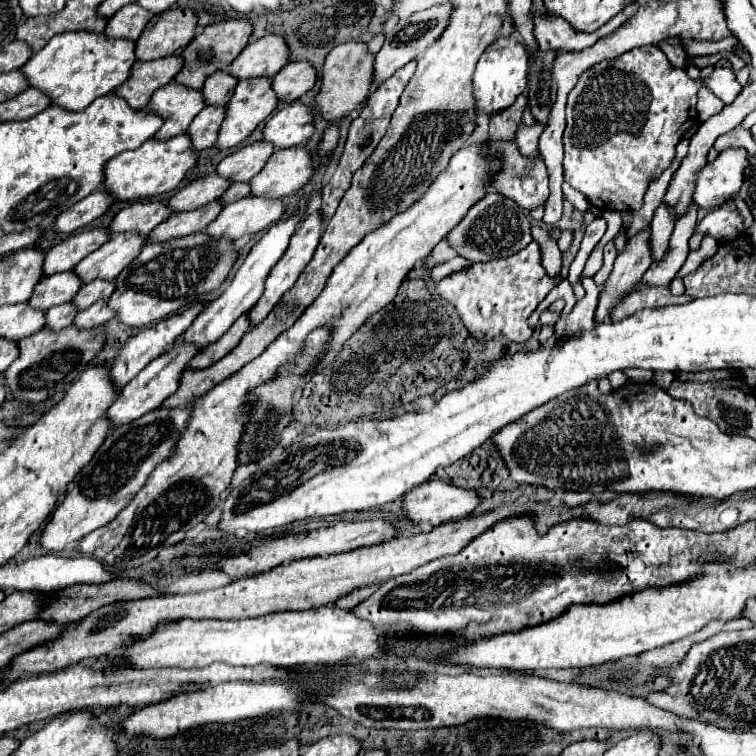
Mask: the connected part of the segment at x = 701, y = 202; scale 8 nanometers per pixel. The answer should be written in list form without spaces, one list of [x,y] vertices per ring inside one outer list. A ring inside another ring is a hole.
[[[724,149],[696,173],[692,201],[700,209],[710,209],[734,199],[742,187],[746,161],[748,153],[744,149]]]

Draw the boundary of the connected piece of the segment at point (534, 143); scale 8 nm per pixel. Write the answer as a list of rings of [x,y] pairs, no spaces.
[[[534,121],[534,125],[522,125],[522,129],[518,129],[518,141],[514,143],[520,147],[522,155],[526,157],[538,155],[538,137],[542,131],[544,127],[538,121]]]

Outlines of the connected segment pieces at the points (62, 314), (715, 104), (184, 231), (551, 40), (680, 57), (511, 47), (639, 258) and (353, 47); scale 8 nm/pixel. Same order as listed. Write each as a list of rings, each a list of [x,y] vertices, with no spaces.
[[[72,301],[56,305],[56,307],[46,311],[46,327],[54,329],[54,331],[60,331],[60,329],[72,325],[76,313],[78,313],[78,309],[76,309],[76,305]]]
[[[701,87],[698,92],[696,110],[699,120],[704,122],[723,109],[722,101],[716,97],[707,87]]]
[[[214,201],[214,203],[208,203],[208,205],[198,207],[194,211],[174,213],[168,221],[158,225],[158,229],[154,229],[154,233],[148,235],[148,241],[158,243],[158,241],[166,241],[166,239],[174,239],[174,237],[186,237],[190,233],[204,231],[210,225],[210,221],[214,221],[220,215],[222,207],[224,205],[220,201]]]
[[[632,3],[624,11],[620,11],[616,17],[612,17],[606,25],[596,29],[594,33],[574,33],[570,23],[562,19],[560,15],[554,15],[546,11],[546,15],[540,15],[532,9],[532,21],[534,21],[534,37],[542,49],[562,49],[562,51],[578,51],[594,45],[604,35],[618,29],[628,17],[636,13],[638,5]]]
[[[666,41],[656,43],[656,45],[664,51],[664,55],[668,57],[668,61],[670,61],[672,65],[684,65],[684,67],[686,67],[686,53],[682,51],[682,47],[670,45],[670,43],[666,43]]]
[[[516,37],[498,39],[494,45],[490,45],[480,57],[472,77],[476,113],[484,113],[492,117],[494,113],[514,105],[516,97],[526,89],[526,69],[528,69],[528,57],[524,45]]]
[[[650,225],[638,235],[626,241],[624,251],[618,253],[614,269],[604,283],[604,291],[600,295],[600,303],[596,309],[596,321],[604,321],[614,307],[614,301],[620,295],[626,295],[632,285],[636,285],[646,269],[652,265],[652,247],[650,247]]]
[[[356,41],[342,43],[330,51],[322,67],[322,89],[316,97],[318,113],[328,121],[348,117],[358,105],[368,101],[372,89],[374,89],[374,53],[368,49],[366,43]]]

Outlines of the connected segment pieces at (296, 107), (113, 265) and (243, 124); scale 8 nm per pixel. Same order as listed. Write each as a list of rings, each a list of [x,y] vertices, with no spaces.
[[[294,101],[280,107],[264,127],[264,139],[272,141],[276,149],[294,147],[308,141],[314,133],[314,113],[308,105]]]
[[[118,233],[106,245],[90,253],[90,257],[82,259],[74,273],[82,279],[82,283],[92,281],[94,277],[106,277],[108,281],[116,279],[120,271],[134,261],[140,251],[146,247],[146,235],[140,233]]]
[[[254,77],[238,83],[216,141],[220,149],[240,145],[278,107],[278,97],[270,81],[272,77]]]

